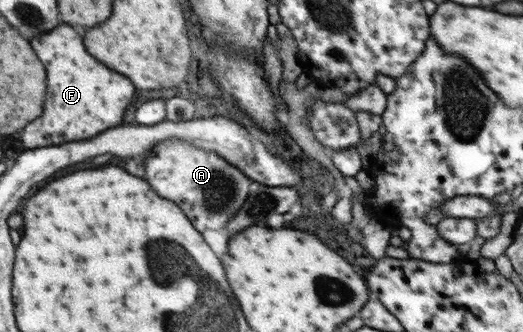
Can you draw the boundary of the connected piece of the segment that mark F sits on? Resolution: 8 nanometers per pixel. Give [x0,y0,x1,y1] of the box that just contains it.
[21,25,135,149]

